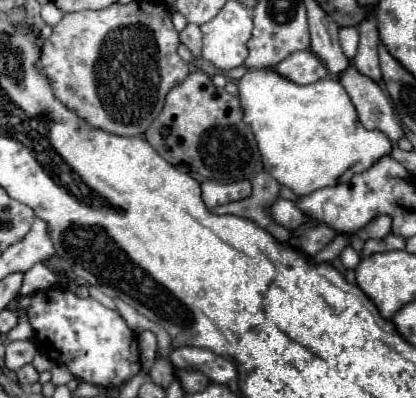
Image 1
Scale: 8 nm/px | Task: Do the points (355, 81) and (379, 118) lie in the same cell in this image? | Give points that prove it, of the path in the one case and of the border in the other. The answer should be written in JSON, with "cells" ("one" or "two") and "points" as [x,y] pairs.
{"cells":"one","points":[[372,95]]}

